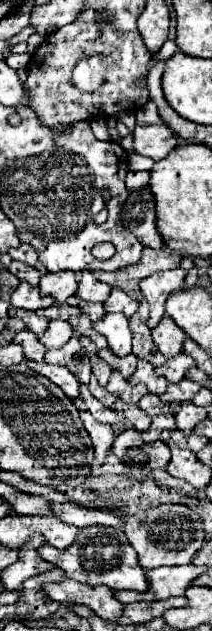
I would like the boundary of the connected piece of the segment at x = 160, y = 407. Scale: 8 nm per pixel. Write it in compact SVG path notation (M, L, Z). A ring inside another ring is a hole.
M152 393L144 395L144 397L138 401L138 407L140 407L142 411L146 411L150 417L160 415L162 411L170 411L170 413L174 413L172 403L162 403L162 401L158 399L158 395L152 395Z

